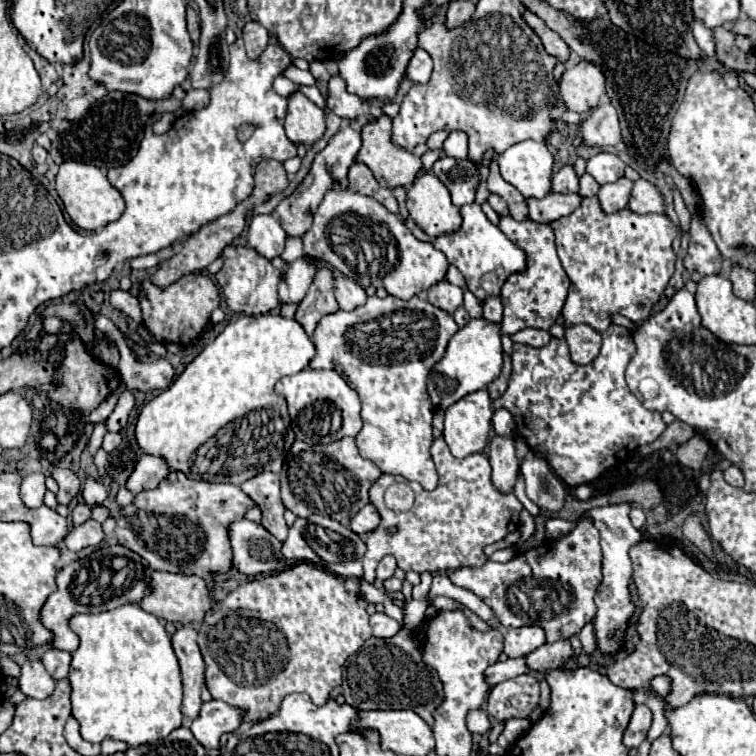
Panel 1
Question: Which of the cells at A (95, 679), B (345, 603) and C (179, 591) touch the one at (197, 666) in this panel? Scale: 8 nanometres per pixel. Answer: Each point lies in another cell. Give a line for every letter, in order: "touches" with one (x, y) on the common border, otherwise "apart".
A: touches (180, 677)
B: touches (201, 655)
C: touches (190, 625)

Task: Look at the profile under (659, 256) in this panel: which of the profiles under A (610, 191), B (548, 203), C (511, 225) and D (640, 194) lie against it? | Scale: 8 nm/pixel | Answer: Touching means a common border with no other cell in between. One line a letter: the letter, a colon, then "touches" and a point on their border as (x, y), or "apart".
A: touches (606, 212)
B: touches (567, 214)
C: touches (561, 266)
D: touches (643, 214)

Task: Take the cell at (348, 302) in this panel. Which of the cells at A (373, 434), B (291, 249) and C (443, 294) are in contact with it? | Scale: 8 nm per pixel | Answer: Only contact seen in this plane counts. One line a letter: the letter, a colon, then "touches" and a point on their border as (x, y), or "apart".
A: touches (355, 307)
B: apart
C: apart

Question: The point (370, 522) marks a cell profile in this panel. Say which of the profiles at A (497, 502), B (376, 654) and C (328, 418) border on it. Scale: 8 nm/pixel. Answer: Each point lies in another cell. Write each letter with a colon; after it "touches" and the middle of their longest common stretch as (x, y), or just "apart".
A: touches (379, 517)
B: apart
C: apart

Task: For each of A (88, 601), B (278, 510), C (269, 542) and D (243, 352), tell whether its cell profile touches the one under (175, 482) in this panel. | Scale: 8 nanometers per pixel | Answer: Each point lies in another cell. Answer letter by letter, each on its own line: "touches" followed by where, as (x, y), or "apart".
A: touches (137, 554)
B: touches (247, 495)
C: touches (229, 539)
D: touches (180, 470)

